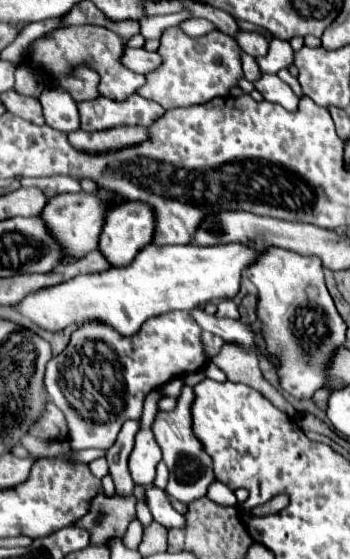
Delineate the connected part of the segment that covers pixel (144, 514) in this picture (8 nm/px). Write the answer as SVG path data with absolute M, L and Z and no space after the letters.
M134 487L134 497L136 497L136 517L142 521L142 525L146 527L152 521L152 513L146 505L146 493L144 487Z

